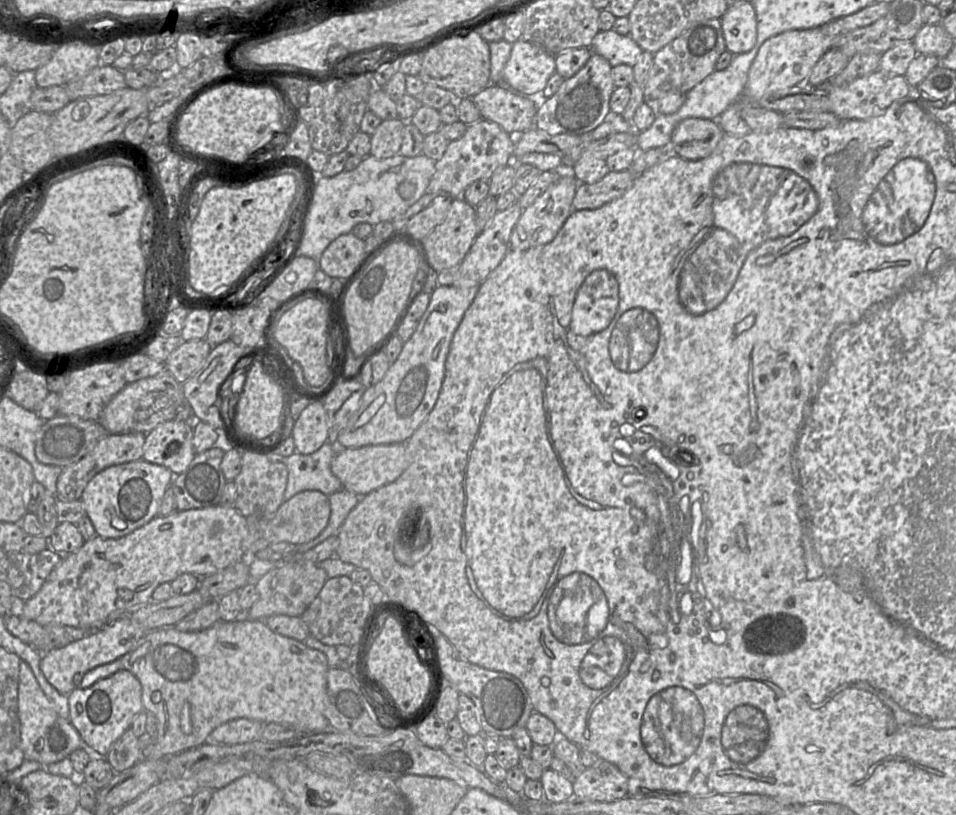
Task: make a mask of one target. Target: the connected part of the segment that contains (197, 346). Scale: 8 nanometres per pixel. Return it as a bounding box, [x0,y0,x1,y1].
[165,339,211,384]

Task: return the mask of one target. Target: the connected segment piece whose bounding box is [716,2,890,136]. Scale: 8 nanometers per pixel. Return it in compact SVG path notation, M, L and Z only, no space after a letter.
M874 2L873 4L820 27L810 29L788 30L767 39L759 48L749 72L742 98L730 105L716 120L724 133L743 136L751 128L742 119L742 105L757 105L760 100L771 99L779 91L791 88L807 78L818 60L834 45L834 39L855 29L866 27L884 16L890 9L890 3Z

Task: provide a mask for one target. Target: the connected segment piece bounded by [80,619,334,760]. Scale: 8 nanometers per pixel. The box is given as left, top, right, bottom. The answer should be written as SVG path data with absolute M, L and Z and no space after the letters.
M220 620L210 628L197 632L181 632L175 627L163 627L146 632L146 635L129 652L113 662L100 665L86 672L80 682L80 688L89 688L95 682L107 678L119 670L128 670L138 678L142 685L143 708L147 712L152 712L158 719L157 740L153 750L145 759L168 758L176 753L200 746L208 741L210 733L215 728L238 718L249 718L264 723L288 724L301 733L320 733L334 730L329 728L326 718L327 672L330 668L326 656L318 650L308 648L303 642L274 633L267 627L264 620Z

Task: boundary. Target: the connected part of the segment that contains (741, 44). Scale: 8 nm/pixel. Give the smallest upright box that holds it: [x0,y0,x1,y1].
[720,2,757,55]

